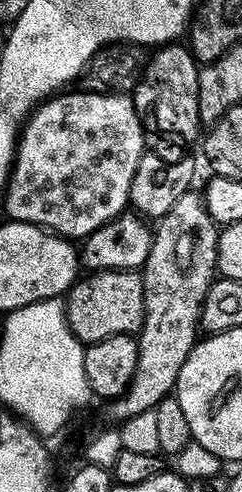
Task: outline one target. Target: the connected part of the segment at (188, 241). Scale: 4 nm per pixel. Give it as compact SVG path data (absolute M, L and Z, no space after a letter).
M195 188L187 190L185 196L181 196L181 200L177 200L177 204L173 204L173 208L169 208L169 212L165 212L165 216L158 219L153 230L153 248L149 248L149 260L145 260L141 271L145 288L145 316L143 327L137 335L137 372L133 374L133 380L123 395L106 403L107 414L116 418L116 423L122 424L129 416L155 409L162 398L168 397L174 391L177 376L181 376L181 364L185 364L201 330L199 317L203 301L209 288L217 280L219 232L220 227L215 225L213 216L209 216L207 205L203 203L202 193Z

